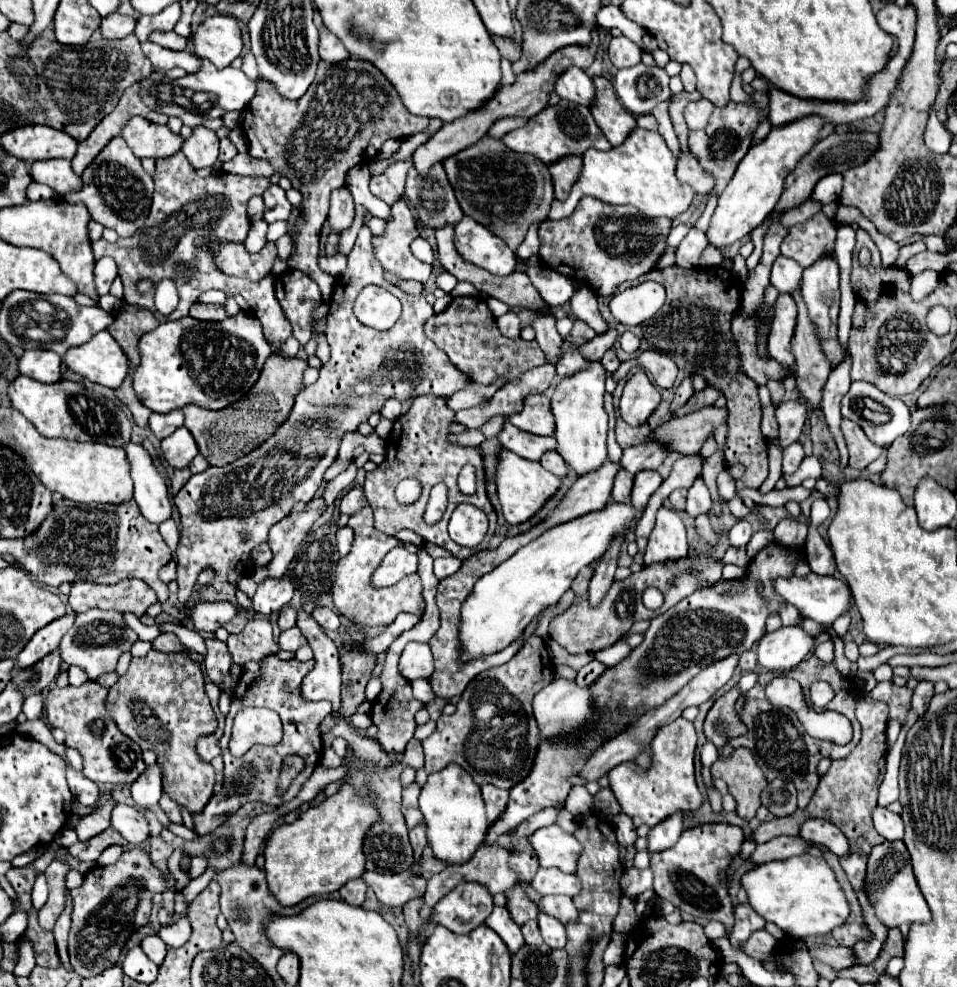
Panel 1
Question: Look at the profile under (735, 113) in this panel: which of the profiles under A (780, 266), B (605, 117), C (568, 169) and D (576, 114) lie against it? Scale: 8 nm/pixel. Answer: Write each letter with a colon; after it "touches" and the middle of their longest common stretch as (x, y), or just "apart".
A: apart
B: apart
C: apart
D: apart

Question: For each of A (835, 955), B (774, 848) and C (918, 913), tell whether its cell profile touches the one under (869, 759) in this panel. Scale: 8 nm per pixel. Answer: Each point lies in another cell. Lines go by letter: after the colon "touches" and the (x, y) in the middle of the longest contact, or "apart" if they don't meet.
A: touches (855, 955)
B: touches (778, 836)
C: touches (866, 891)

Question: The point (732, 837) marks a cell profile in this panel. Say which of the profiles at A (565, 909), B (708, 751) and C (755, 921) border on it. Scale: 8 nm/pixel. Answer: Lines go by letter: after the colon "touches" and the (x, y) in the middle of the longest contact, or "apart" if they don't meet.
A: apart
B: apart
C: touches (734, 922)

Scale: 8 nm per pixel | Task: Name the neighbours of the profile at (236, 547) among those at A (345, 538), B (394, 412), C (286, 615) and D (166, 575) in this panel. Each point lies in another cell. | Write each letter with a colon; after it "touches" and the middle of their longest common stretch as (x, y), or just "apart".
A: apart
B: touches (390, 398)
C: apart
D: touches (176, 569)

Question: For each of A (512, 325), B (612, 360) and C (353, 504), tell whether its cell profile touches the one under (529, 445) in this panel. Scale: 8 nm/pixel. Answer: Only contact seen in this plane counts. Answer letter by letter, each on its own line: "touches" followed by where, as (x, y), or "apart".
A: apart
B: apart
C: apart

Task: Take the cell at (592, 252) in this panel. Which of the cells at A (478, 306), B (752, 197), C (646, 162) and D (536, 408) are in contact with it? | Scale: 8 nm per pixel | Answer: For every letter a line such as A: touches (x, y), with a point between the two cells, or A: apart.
A: apart
B: apart
C: touches (610, 204)
D: apart

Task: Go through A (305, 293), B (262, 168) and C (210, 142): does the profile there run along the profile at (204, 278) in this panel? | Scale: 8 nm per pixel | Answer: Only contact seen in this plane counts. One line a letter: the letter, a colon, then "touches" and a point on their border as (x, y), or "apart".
A: touches (283, 313)
B: touches (244, 175)
C: touches (188, 160)

